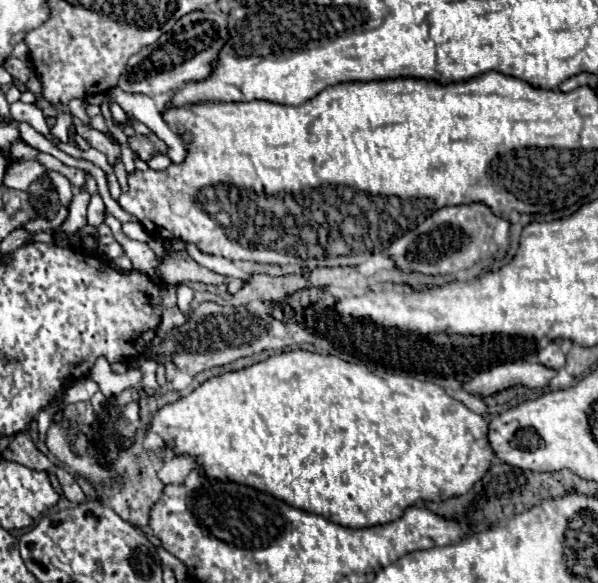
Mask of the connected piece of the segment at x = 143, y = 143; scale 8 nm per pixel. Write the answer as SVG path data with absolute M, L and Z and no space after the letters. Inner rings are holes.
M150 132L148 136L142 136L142 134L128 136L128 146L144 162L148 162L156 154L166 154L168 152L168 146L154 132Z

